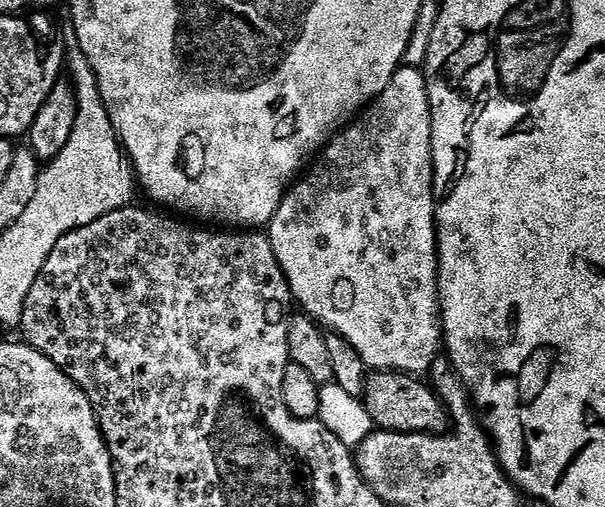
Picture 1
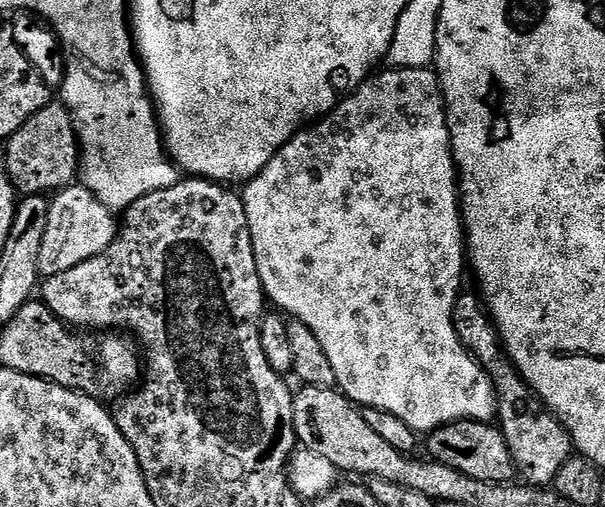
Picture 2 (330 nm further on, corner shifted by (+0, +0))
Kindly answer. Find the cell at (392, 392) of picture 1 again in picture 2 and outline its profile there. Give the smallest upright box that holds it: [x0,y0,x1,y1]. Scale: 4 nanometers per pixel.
[427,420,518,484]

